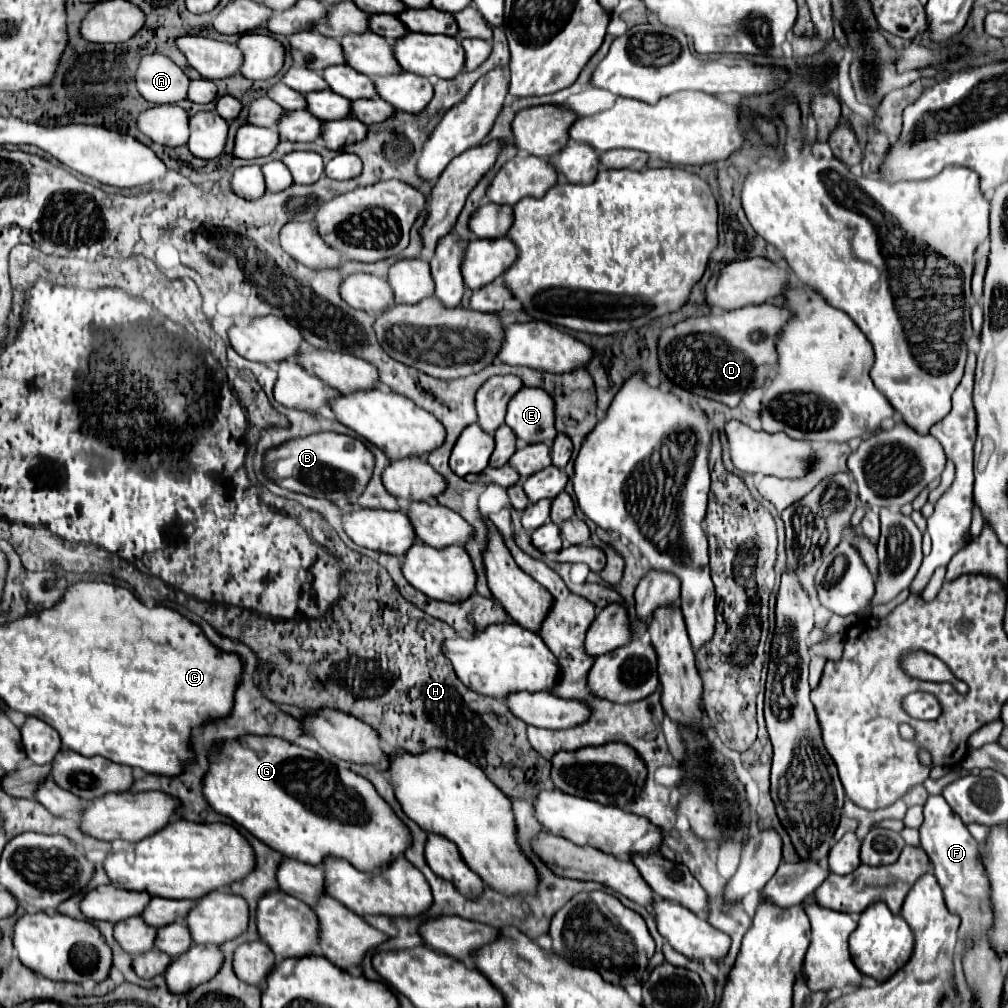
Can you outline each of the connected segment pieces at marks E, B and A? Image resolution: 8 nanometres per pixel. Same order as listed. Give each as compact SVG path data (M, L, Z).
M540 388L518 390L506 410L506 424L512 428L518 440L526 444L552 444L554 432L554 402Z
M316 432L270 448L264 454L264 468L266 474L280 488L314 498L326 498L332 502L336 500L354 502L364 492L372 476L374 456L358 438L338 432Z
M144 56L136 68L134 84L140 96L152 104L172 104L186 98L188 76L166 56Z

